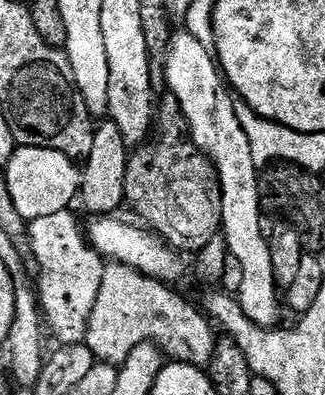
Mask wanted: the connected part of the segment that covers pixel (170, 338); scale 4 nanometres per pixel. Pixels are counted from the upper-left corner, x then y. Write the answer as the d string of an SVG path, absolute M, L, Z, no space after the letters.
M107 264L84 343L102 363L121 363L140 344L154 342L171 362L209 366L214 358L215 326L205 312L197 313L174 289L177 288L167 282L127 269L125 265Z

